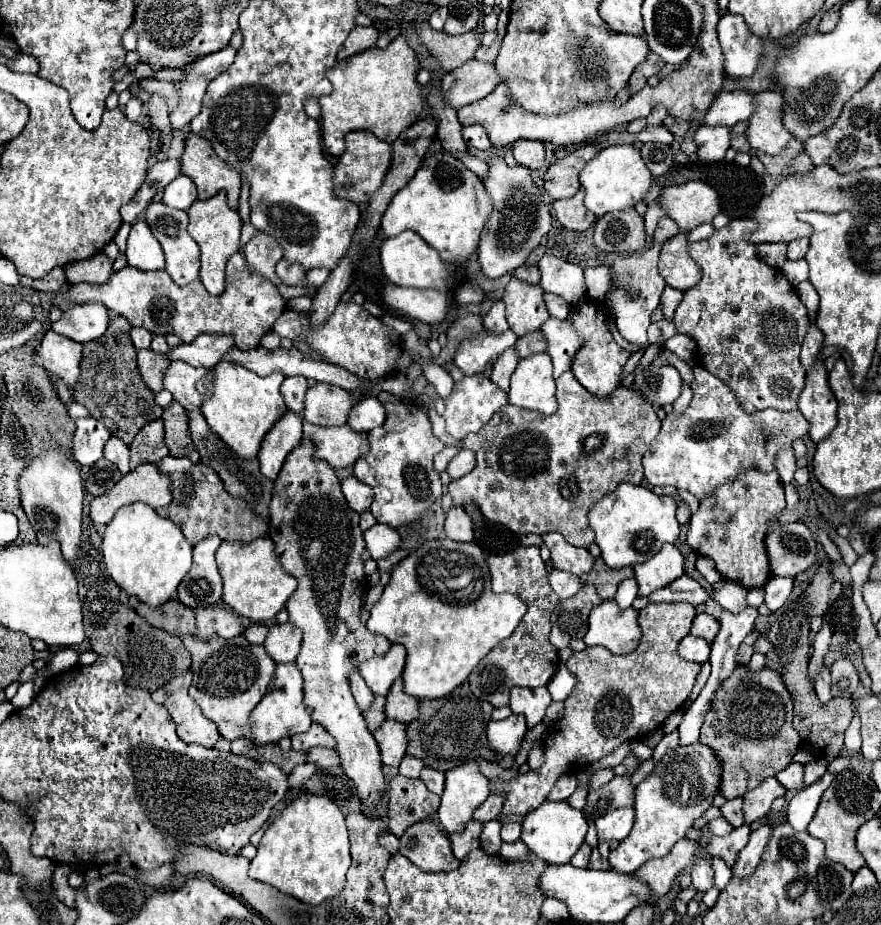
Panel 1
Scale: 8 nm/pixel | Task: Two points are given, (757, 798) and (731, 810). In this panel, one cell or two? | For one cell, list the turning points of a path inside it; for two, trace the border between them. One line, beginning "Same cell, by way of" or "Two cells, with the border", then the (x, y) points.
Two cells, with the border (743, 798), (742, 811), (745, 824)

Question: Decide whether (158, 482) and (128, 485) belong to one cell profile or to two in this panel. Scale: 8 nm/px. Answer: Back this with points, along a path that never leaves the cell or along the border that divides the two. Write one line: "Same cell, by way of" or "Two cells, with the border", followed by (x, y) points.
Same cell, by way of (143, 485)

